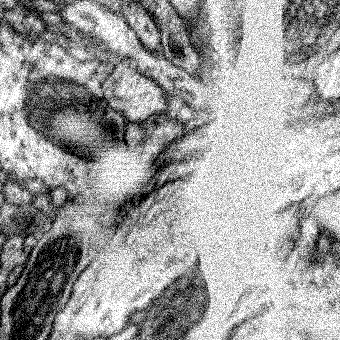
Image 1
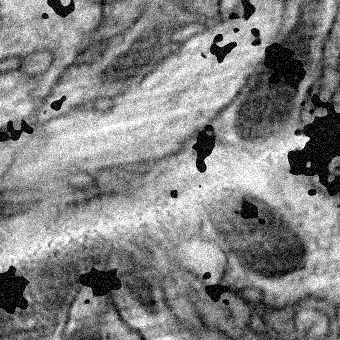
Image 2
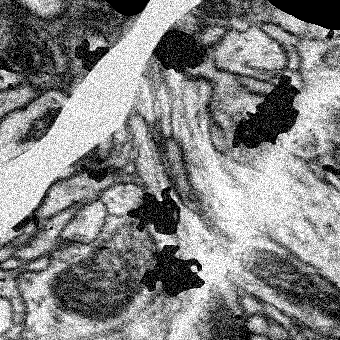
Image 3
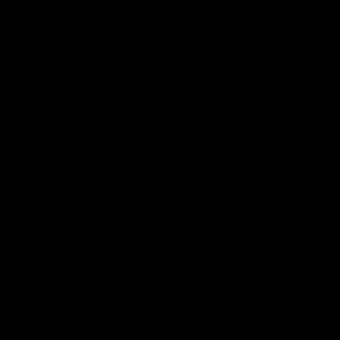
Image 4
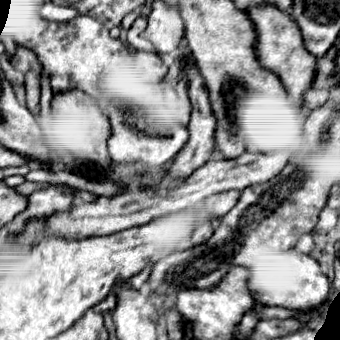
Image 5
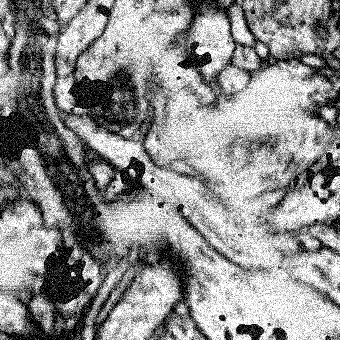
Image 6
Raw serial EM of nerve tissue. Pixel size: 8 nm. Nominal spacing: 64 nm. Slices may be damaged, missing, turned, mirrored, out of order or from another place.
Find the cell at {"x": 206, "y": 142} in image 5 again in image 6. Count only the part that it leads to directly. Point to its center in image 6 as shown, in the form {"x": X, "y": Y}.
{"x": 157, "y": 146}

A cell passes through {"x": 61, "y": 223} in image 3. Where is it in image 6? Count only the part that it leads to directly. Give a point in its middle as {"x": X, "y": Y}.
{"x": 245, "y": 58}

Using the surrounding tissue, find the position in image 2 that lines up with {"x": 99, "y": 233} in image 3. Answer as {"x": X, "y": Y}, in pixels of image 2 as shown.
{"x": 217, "y": 246}

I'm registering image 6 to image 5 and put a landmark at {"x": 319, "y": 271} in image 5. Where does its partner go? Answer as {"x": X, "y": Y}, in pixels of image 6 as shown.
{"x": 0, "y": 214}

